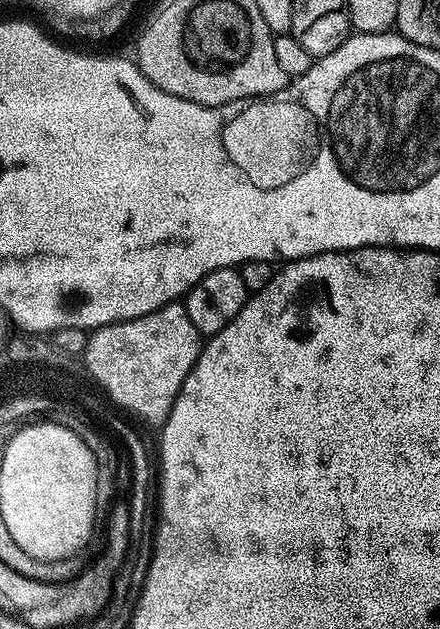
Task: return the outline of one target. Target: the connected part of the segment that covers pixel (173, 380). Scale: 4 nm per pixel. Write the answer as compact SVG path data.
M178 301L160 307L147 317L96 328L89 335L83 354L84 370L110 400L122 407L122 412L130 411L149 423L164 425L202 346L203 336L191 325L184 302Z

